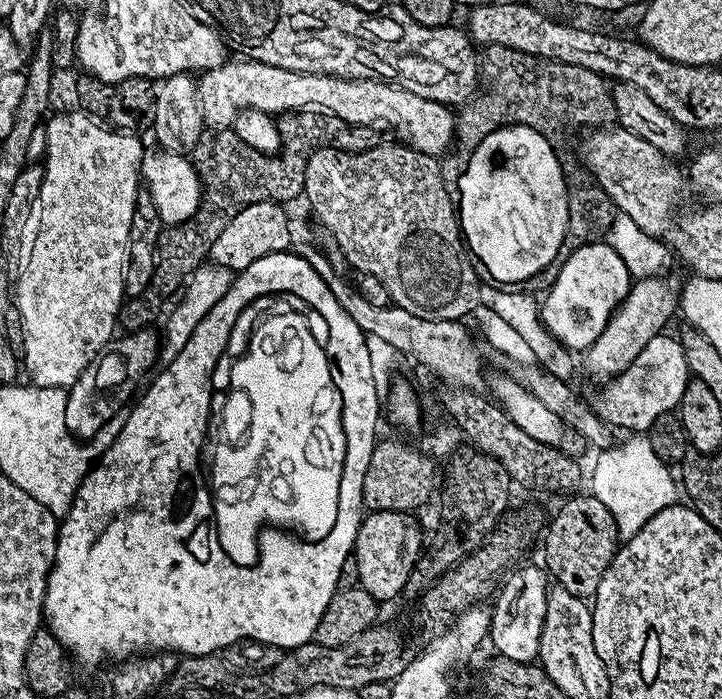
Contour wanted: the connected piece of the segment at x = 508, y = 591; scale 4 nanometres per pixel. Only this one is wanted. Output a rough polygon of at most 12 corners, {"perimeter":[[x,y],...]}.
{"perimeter":[[517,567],[492,608],[495,655],[540,655],[550,577]]}

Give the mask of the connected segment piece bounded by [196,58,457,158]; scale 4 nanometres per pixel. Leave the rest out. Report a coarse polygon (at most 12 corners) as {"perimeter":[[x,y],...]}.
{"perimeter":[[247,58],[199,77],[209,129],[245,108],[325,108],[427,156],[457,113],[397,84],[291,72]]}

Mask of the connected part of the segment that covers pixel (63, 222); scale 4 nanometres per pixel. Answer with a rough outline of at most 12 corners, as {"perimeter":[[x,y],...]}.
{"perimeter":[[47,121],[14,284],[22,364],[65,390],[118,328],[141,137]]}

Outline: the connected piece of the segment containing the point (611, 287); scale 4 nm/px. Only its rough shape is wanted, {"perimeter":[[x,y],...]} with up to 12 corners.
{"perimeter":[[607,242],[563,257],[540,304],[548,333],[587,350],[634,277]]}

